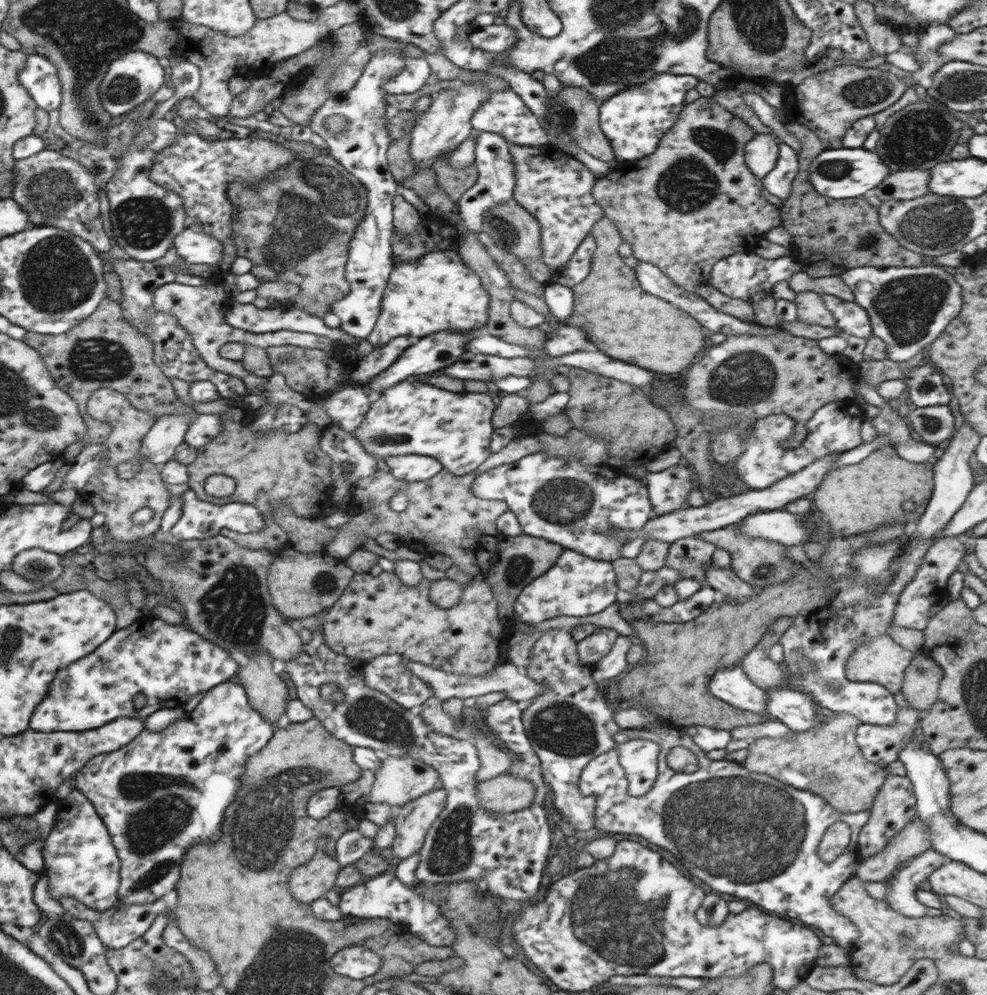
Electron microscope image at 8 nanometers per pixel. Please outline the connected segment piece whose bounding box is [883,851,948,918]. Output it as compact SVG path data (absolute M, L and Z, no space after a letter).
M926 851L912 858L906 866L901 867L891 878L888 884L888 892L884 901L892 909L912 918L942 916L940 908L930 908L918 902L916 889L918 884L925 884L932 872L940 868L948 858L936 851Z

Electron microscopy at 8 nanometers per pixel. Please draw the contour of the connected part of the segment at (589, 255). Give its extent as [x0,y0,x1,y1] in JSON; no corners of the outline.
[554,234,597,288]

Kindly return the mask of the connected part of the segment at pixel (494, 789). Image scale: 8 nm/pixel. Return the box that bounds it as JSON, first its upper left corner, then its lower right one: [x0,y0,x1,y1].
[476,771,536,814]

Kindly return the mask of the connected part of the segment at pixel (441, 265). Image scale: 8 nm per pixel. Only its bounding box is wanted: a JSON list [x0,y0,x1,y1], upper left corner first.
[364,249,490,347]

